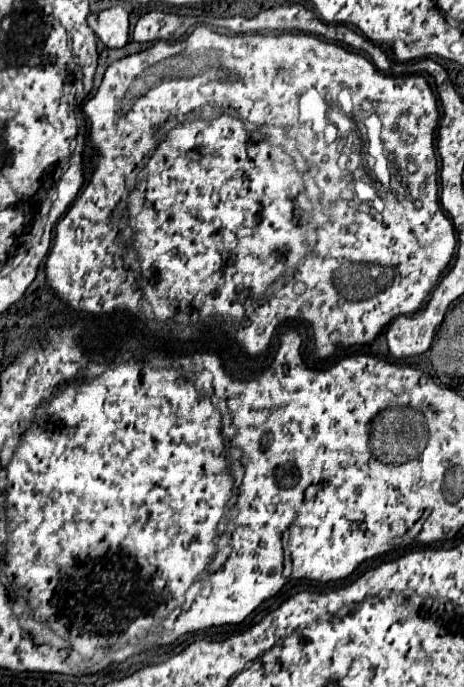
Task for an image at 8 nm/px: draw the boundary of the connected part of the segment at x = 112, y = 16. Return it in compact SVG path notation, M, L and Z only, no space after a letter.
M123 6L103 10L95 16L93 32L109 48L123 48L129 40L129 12Z

